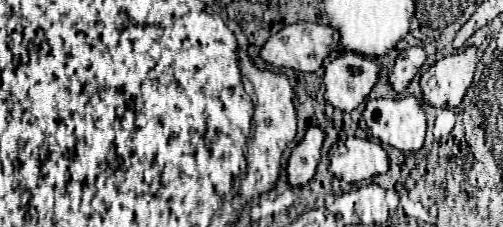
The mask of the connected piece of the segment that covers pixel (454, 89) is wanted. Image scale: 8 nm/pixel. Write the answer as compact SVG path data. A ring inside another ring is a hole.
M477 46L437 60L423 76L421 90L431 106L455 108L469 90L477 64Z

